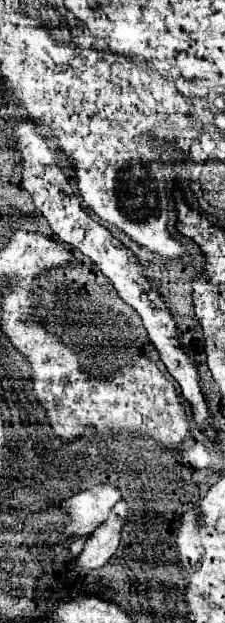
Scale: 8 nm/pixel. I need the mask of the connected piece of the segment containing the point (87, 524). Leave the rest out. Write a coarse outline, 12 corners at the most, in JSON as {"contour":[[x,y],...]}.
{"contour":[[114,484],[68,498],[68,540],[94,532],[120,498]]}

